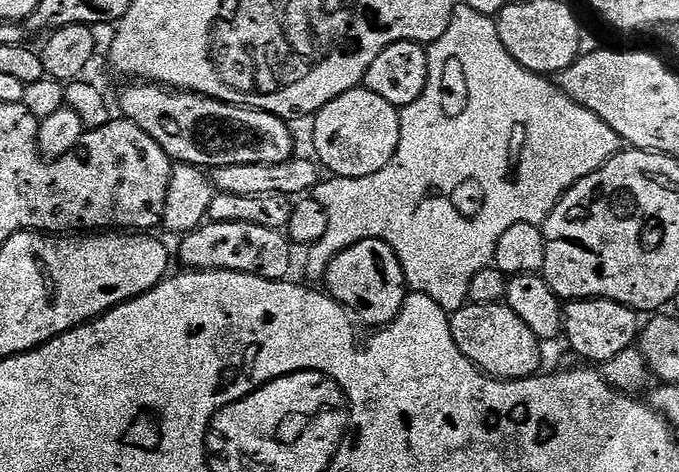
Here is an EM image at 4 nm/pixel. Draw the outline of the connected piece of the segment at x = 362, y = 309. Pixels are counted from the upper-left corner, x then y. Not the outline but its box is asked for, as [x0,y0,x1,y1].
[322,240,406,326]

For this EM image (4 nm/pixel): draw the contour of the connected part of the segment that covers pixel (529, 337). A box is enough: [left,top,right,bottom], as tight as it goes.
[451,303,541,380]

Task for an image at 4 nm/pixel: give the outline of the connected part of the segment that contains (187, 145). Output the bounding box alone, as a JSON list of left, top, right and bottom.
[118,82,293,170]

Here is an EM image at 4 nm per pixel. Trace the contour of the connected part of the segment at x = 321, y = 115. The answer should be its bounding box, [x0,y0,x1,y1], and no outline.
[311,86,400,178]

